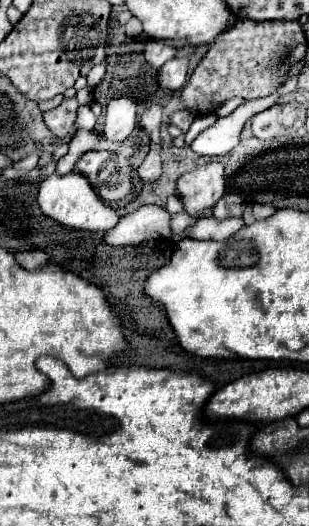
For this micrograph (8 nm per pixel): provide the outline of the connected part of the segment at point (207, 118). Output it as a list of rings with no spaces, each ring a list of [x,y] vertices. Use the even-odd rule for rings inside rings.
[[[216,113],[196,116],[185,136],[186,144],[190,145],[191,142],[199,135],[199,133],[212,126],[216,122],[217,118]]]

